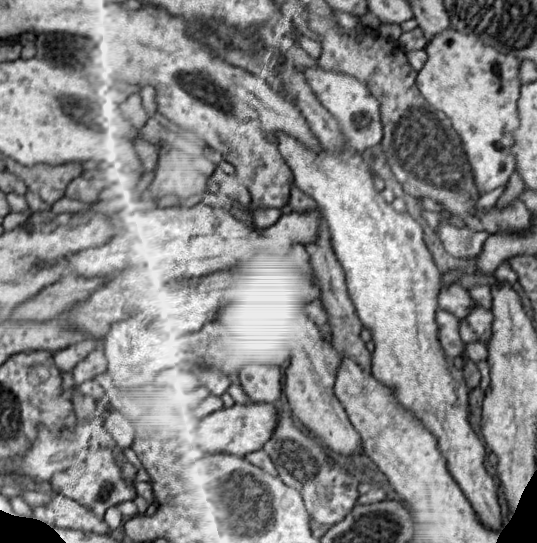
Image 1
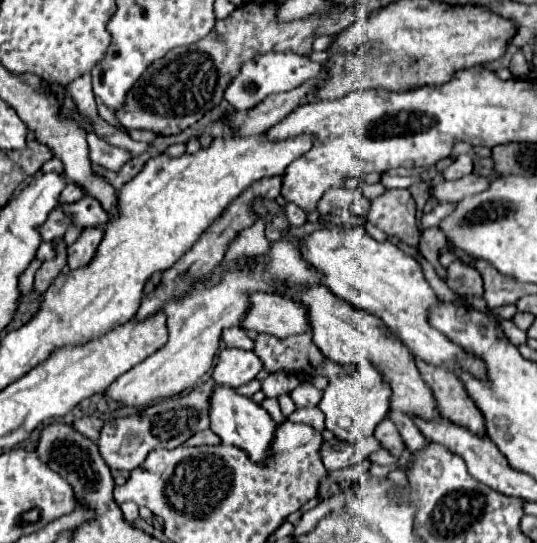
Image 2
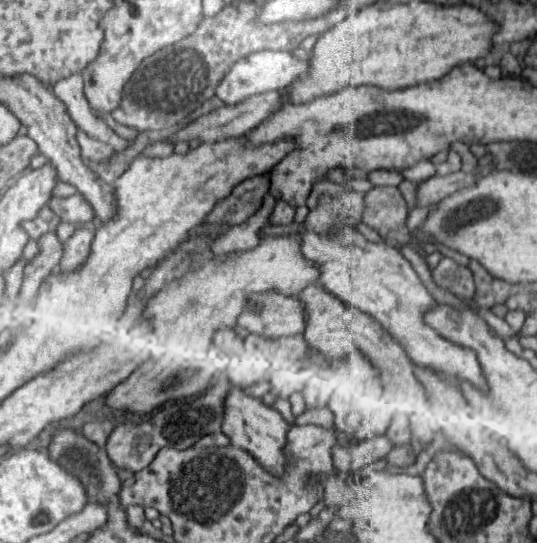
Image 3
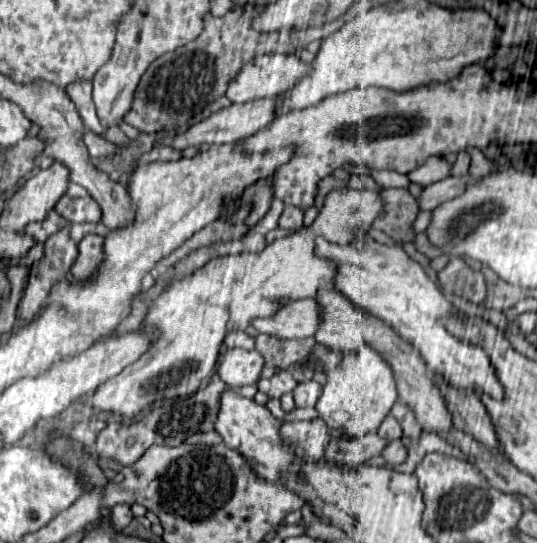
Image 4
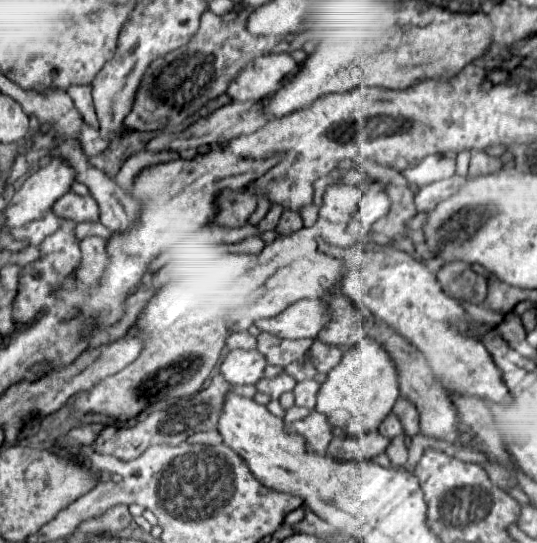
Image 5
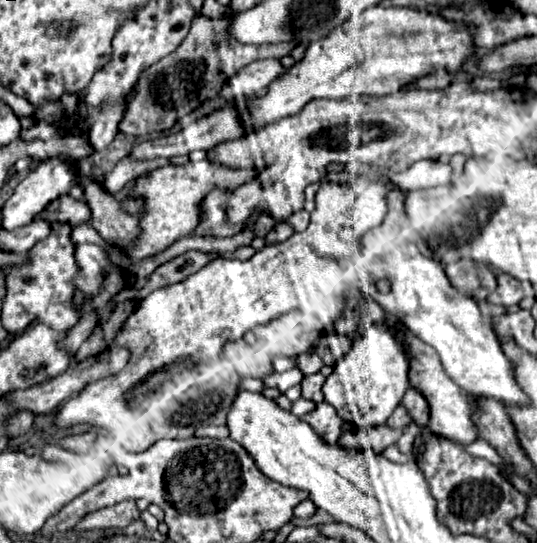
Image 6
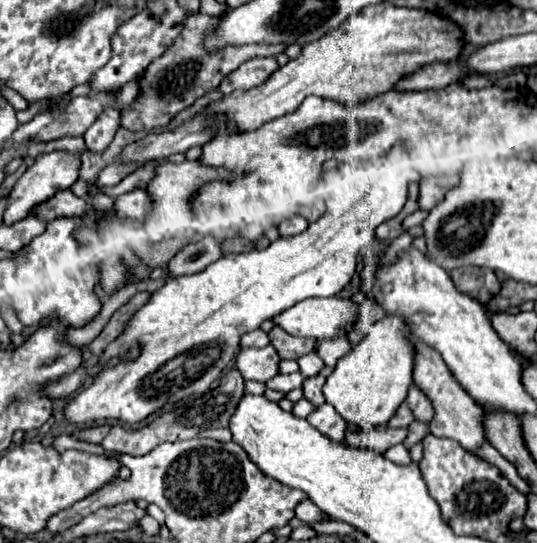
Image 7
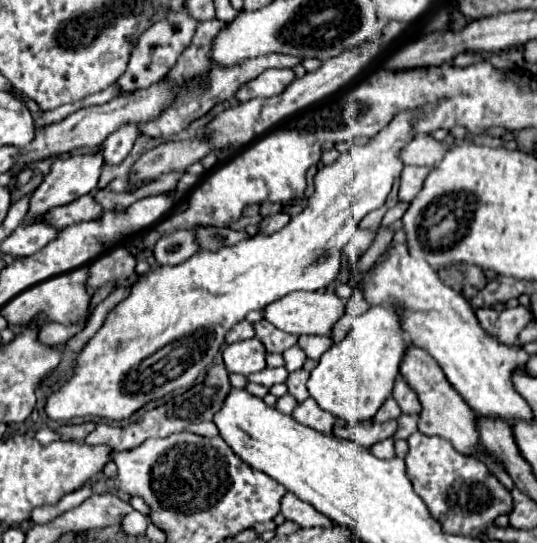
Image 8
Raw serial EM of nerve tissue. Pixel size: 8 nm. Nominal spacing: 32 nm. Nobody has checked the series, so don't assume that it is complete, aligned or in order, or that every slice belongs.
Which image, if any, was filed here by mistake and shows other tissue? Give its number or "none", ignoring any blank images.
none

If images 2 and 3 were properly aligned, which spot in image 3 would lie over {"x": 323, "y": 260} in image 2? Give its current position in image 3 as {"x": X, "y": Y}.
{"x": 313, "y": 258}

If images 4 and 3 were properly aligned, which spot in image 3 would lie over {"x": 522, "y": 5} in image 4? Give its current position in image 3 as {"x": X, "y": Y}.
{"x": 512, "y": 3}

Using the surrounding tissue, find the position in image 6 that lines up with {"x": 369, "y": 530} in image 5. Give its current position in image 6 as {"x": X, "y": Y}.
{"x": 377, "y": 524}

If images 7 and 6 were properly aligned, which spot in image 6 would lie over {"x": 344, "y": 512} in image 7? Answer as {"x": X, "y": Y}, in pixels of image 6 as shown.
{"x": 343, "y": 509}

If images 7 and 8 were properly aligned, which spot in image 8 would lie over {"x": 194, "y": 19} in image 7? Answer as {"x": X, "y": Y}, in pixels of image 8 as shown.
{"x": 210, "y": 26}

